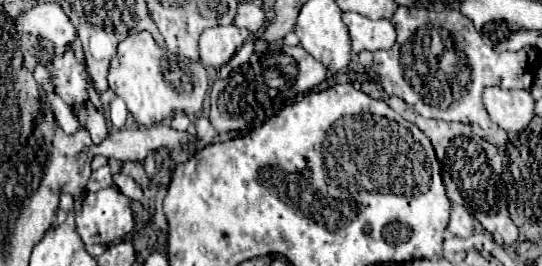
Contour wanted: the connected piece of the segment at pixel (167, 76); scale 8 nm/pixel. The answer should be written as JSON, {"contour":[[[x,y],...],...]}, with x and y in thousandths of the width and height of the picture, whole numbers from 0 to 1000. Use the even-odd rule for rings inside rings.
{"contour":[[[251,120],[218,165],[218,203],[203,233],[199,316],[214,361],[232,383],[236,421],[247,436],[251,466],[277,481],[328,421],[362,436],[373,414],[373,383],[384,338],[384,286],[380,256],[373,248],[358,248],[358,271],[347,256],[347,278],[339,278],[328,248],[317,248],[314,271],[310,188],[292,173],[273,120]],[[347,316],[354,316],[354,331],[343,331]]]}

